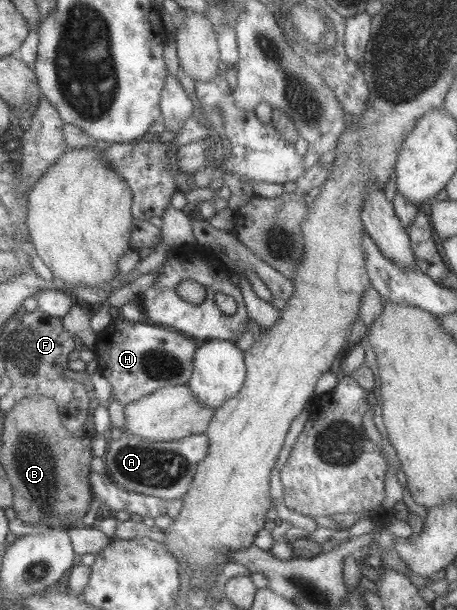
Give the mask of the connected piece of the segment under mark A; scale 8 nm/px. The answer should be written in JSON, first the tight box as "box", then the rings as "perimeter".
{"box":[103,430,208,501],"perimeter":[[[122,430],[117,441],[112,441],[103,456],[104,473],[115,485],[129,492],[141,493],[163,501],[179,500],[185,496],[197,465],[208,451],[206,435],[188,435],[182,439],[155,442],[139,438]]]}

